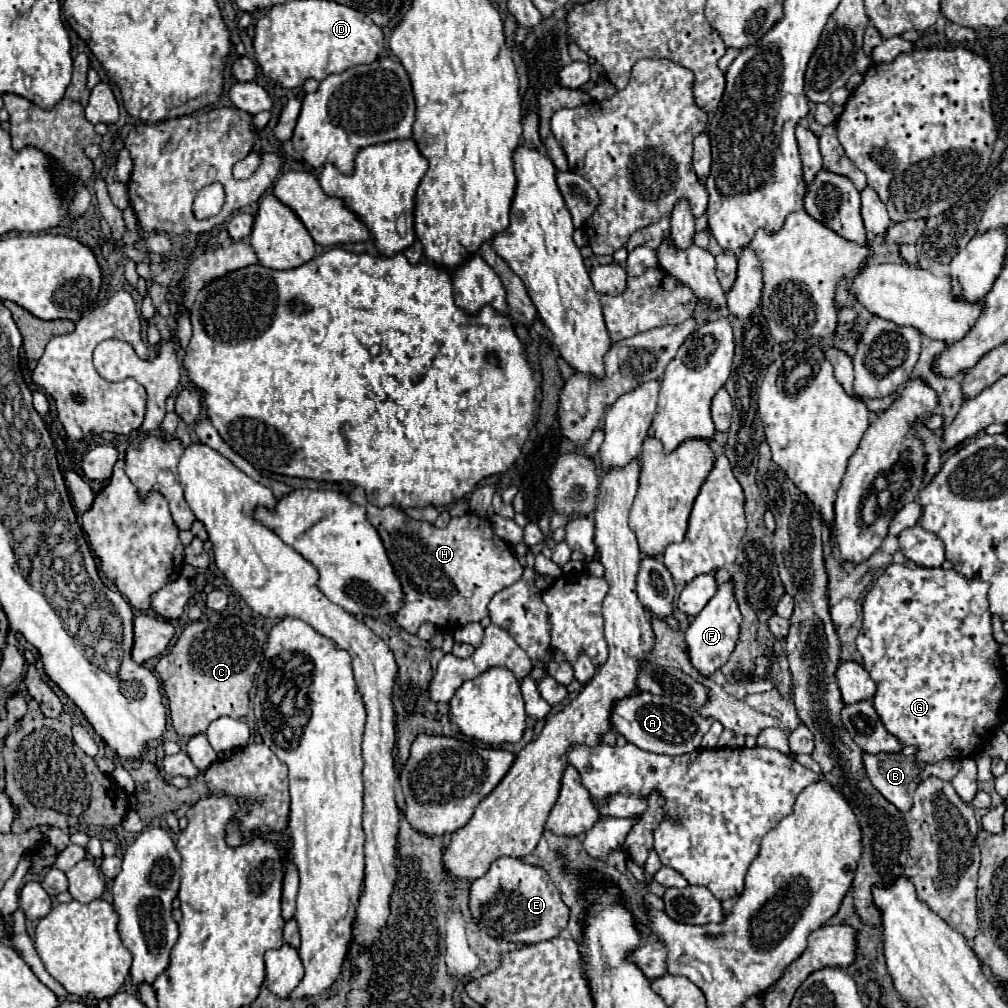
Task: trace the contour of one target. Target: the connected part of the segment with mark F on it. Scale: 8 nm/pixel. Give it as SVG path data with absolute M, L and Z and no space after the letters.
M726 581L718 587L716 595L706 603L706 607L696 617L692 617L692 623L686 631L690 661L702 675L712 675L728 661L732 649L736 647L740 625L742 625L742 613L734 599L734 581Z

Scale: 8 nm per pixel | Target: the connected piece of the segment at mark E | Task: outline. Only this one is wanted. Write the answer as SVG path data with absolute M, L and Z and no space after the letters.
M500 857L492 861L488 873L470 885L472 921L494 939L512 943L540 943L558 937L568 925L570 909L562 901L560 891L542 867L522 863L516 857Z

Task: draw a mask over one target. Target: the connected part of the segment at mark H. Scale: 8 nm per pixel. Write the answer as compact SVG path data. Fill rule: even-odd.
M354 487L354 491L350 493L350 501L366 507L368 521L380 533L380 539L392 561L392 567L396 569L396 577L404 589L404 605L398 609L398 613L394 613L394 621L412 635L416 635L418 627L426 621L436 625L438 629L458 629L472 621L480 621L482 617L488 615L486 605L490 603L490 599L498 591L510 587L512 583L516 583L522 577L524 569L520 567L518 559L514 557L512 547L504 539L494 535L488 519L482 519L474 513L466 513L462 517L452 517L448 527L438 529L432 523L408 517L402 509L398 509L394 505L376 507L376 505L368 503L368 499L360 487Z

